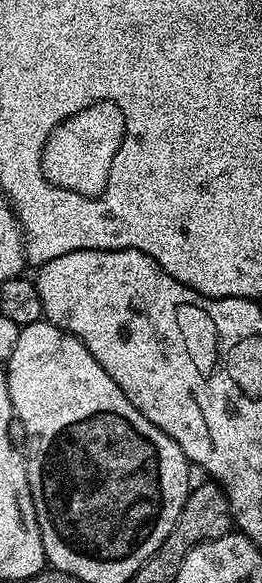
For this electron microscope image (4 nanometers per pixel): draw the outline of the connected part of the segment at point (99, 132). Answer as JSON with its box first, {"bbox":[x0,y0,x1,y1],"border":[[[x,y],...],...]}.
{"bbox":[41,102,125,198],"border":[[[97,102],[53,130],[41,154],[41,171],[52,186],[95,198],[105,191],[111,164],[125,135],[125,117],[113,102]]]}

